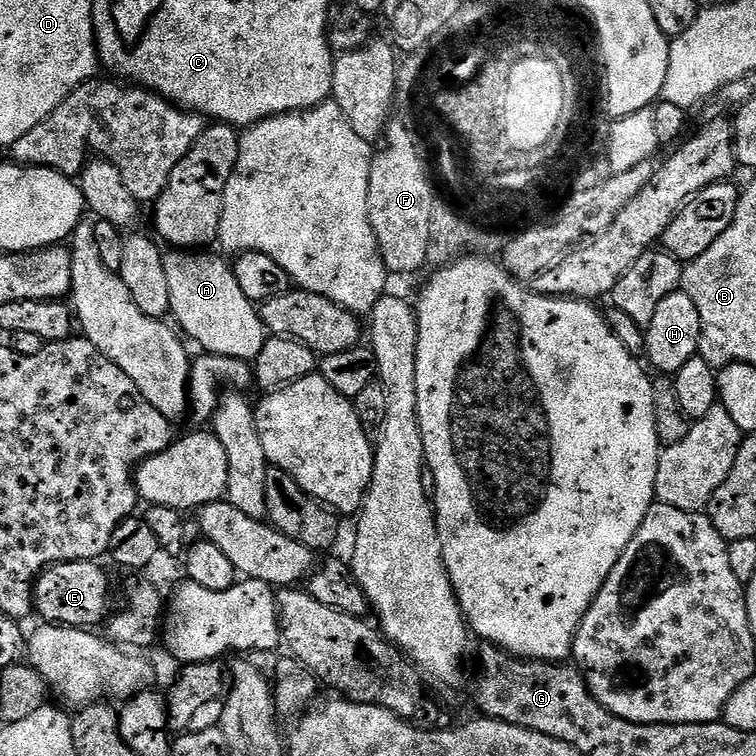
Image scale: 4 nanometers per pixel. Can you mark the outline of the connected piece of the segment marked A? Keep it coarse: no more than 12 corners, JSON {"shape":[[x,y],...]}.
{"shape":[[165,255],[171,319],[205,353],[255,361],[266,339],[232,264]]}

